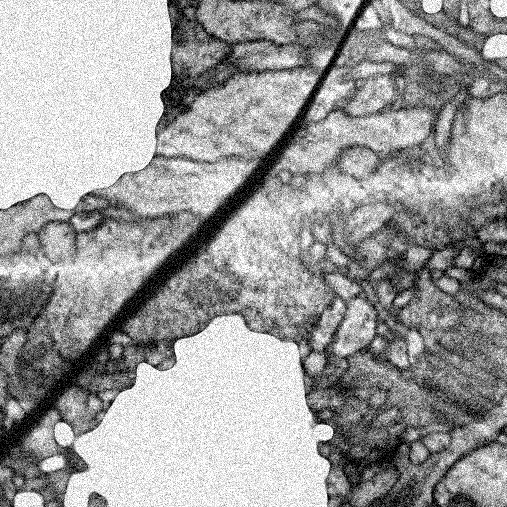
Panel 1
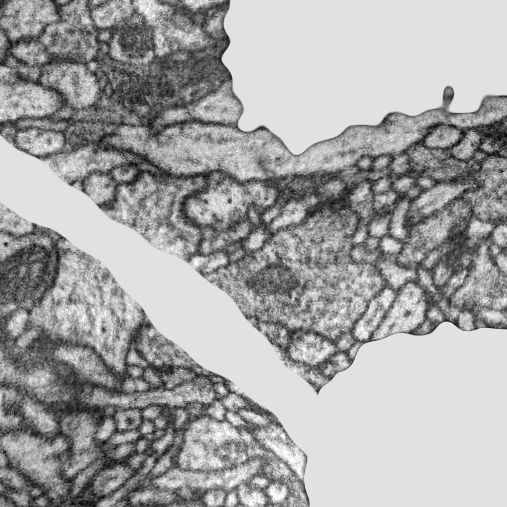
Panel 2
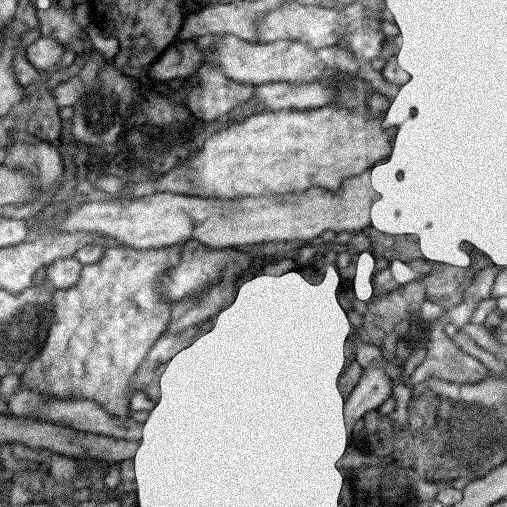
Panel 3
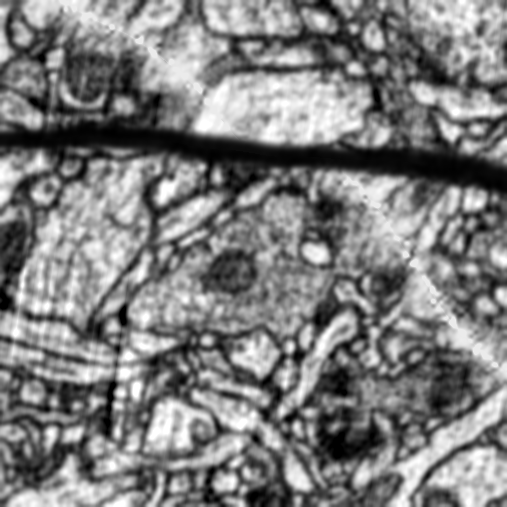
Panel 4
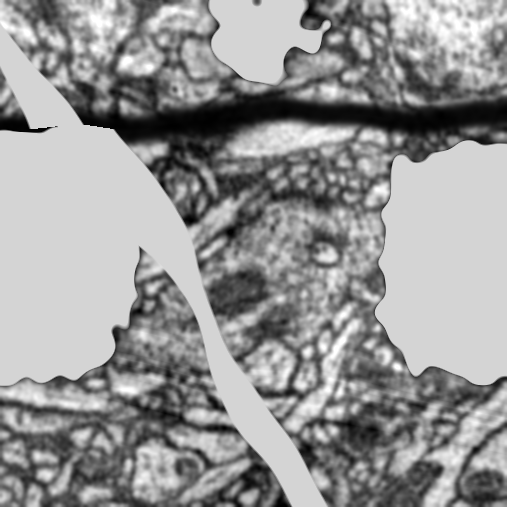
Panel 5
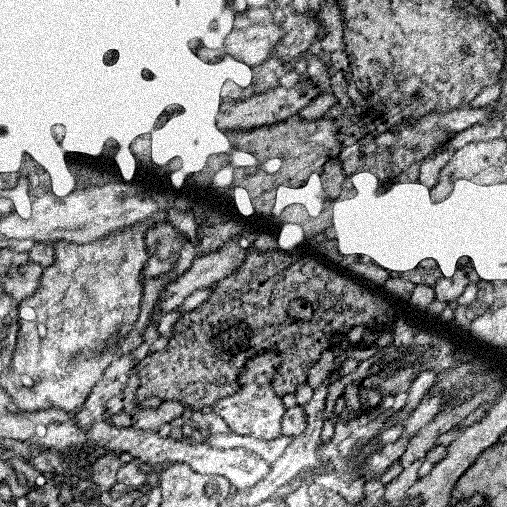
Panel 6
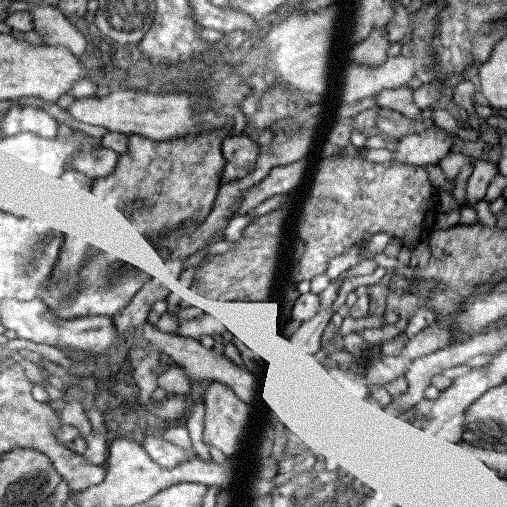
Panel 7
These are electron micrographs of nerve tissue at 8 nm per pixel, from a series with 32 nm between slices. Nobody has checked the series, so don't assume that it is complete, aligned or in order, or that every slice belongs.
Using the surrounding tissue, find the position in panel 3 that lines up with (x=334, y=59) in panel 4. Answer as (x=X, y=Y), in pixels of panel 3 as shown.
(x=358, y=94)

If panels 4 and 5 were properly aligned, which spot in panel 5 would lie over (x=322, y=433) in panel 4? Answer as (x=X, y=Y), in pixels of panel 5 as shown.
(x=344, y=430)

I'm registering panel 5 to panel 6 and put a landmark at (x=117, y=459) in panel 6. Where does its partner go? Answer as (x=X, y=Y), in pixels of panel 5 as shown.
(x=91, y=424)

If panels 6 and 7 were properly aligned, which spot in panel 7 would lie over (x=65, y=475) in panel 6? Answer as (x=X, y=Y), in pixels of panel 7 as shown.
(x=103, y=379)

